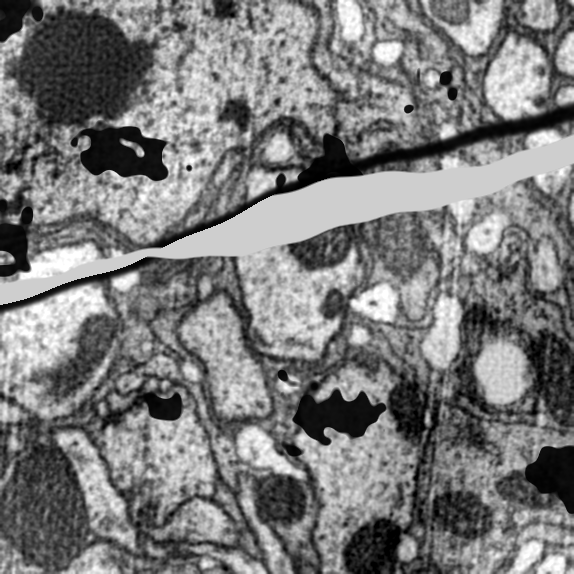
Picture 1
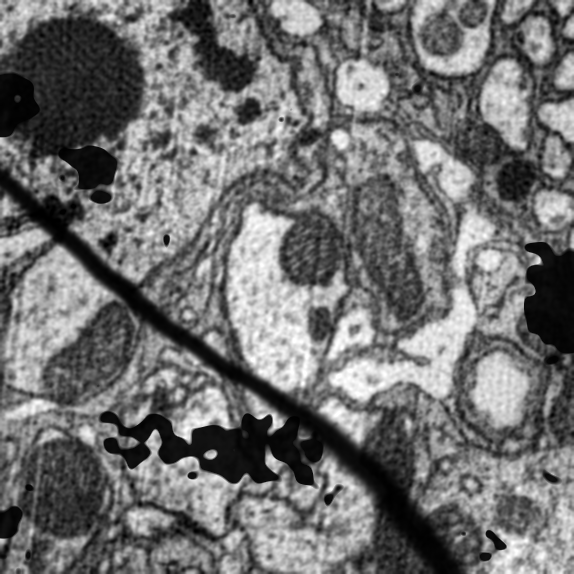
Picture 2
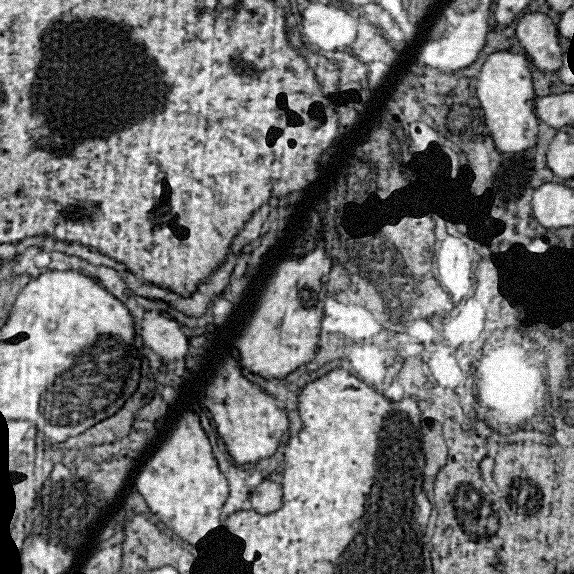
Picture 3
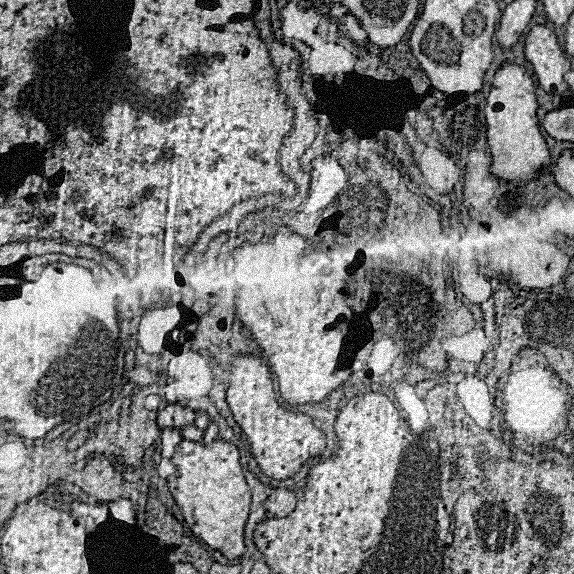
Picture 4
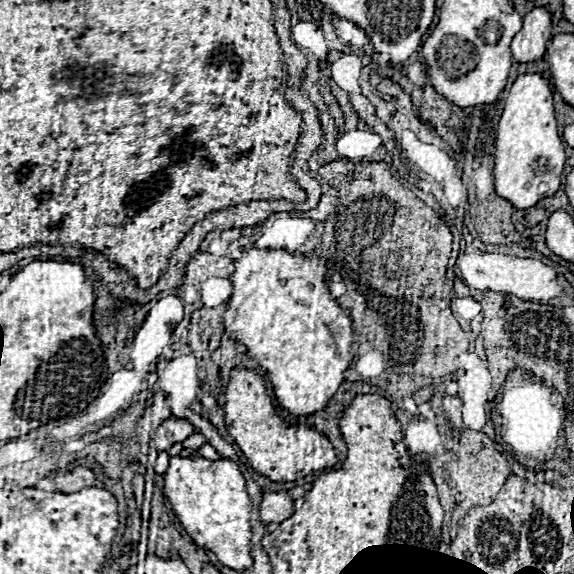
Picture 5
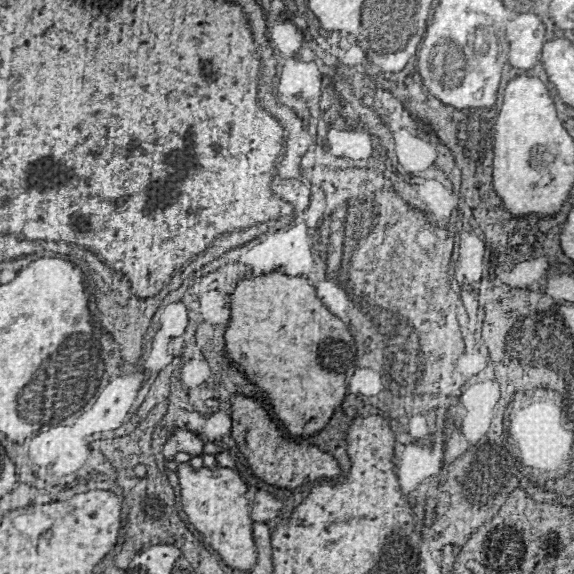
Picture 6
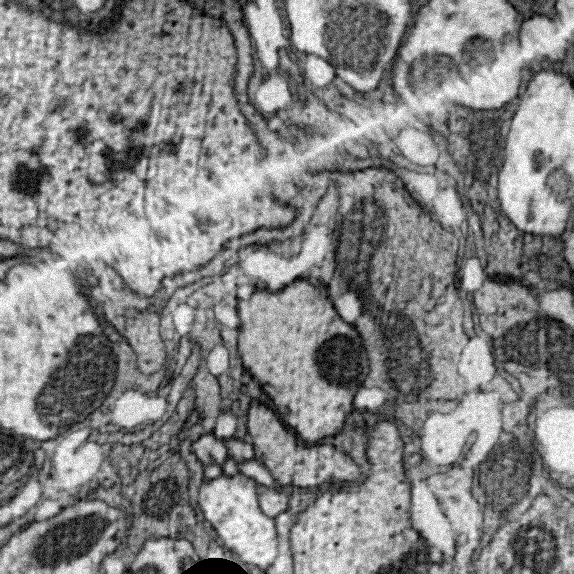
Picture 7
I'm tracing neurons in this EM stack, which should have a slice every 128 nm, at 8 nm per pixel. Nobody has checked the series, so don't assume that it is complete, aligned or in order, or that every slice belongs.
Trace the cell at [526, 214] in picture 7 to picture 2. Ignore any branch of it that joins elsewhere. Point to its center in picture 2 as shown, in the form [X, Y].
[506, 96]

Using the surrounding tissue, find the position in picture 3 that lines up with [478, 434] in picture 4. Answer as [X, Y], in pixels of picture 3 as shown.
[460, 427]

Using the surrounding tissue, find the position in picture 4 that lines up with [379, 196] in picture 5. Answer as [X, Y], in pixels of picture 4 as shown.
[366, 191]

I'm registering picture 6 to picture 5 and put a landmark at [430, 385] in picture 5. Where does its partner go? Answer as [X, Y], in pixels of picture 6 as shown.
[431, 391]

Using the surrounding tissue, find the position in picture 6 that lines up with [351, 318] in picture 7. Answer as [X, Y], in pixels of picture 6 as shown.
[343, 315]

